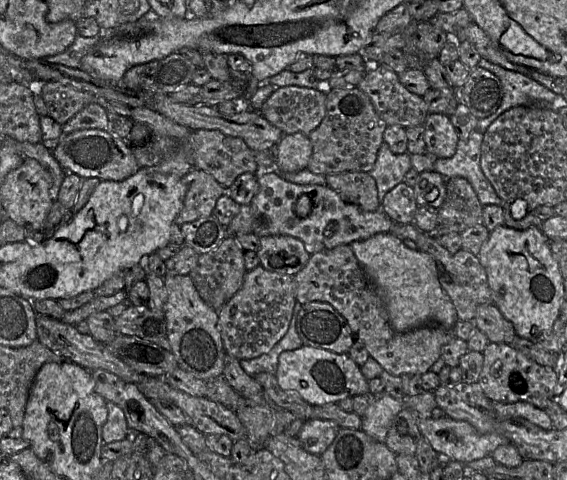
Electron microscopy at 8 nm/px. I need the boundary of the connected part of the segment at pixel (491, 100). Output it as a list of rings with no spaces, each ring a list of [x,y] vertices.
[[[477,66],[460,89],[454,89],[458,103],[465,104],[479,120],[491,116],[500,106],[502,84],[492,72]]]

